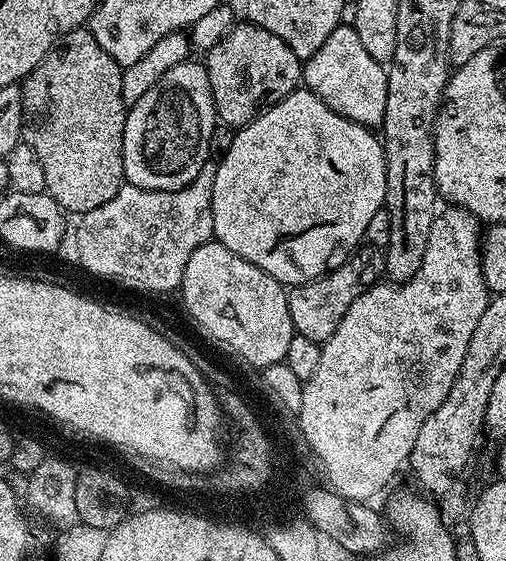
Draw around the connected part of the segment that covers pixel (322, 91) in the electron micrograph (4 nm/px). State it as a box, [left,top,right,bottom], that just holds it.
[303,23,387,127]

